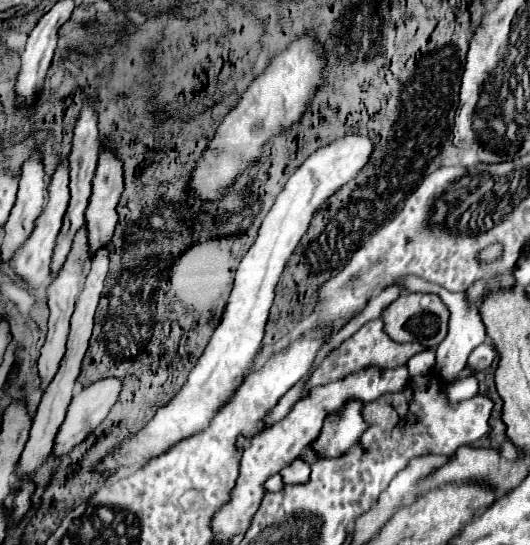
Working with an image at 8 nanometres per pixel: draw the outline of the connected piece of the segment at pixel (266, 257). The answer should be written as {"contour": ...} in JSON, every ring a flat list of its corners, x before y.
{"contour":[[345,136,331,146,325,146,311,154,287,180,283,192,277,196,273,208,269,210,267,218,259,228,259,236,241,260,235,276,235,286,225,308,223,320,217,326,211,342,207,344,205,352,201,354,199,362,191,370,185,386,173,400,161,406,155,418,133,438,123,440,103,462,97,466,99,470,117,470,119,466,131,464,145,464,149,458,165,452,173,444,177,444,185,436,193,436,195,432,203,430,215,412,229,400,235,390,235,380,243,376,253,362,261,340,265,322,269,316,269,308,275,298,275,286,283,276,283,268,293,254,295,246,303,238,309,228,309,222,315,210,329,198,337,188,347,184,357,176,357,172,369,162,373,152,373,144,365,136]]}

